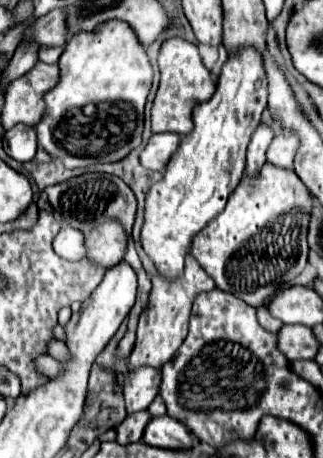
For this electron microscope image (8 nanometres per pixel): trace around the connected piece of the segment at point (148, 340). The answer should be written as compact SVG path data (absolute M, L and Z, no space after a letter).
M187 255L185 273L179 281L165 281L163 277L155 275L153 289L149 295L149 305L141 313L139 327L137 327L137 341L127 359L129 371L135 371L139 367L161 369L165 363L169 363L173 359L173 355L177 353L177 349L181 347L183 339L187 337L187 325L189 325L191 305L193 305L195 297L203 291L211 291L213 287L215 287L213 279L201 269L201 265L191 255Z

